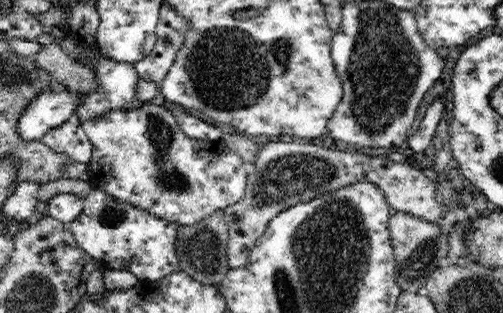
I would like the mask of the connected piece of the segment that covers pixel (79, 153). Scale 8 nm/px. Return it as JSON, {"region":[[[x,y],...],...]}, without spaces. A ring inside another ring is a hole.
{"region":[[[75,115],[59,127],[50,129],[41,141],[57,155],[69,156],[77,163],[89,164],[91,161],[92,143]]]}

